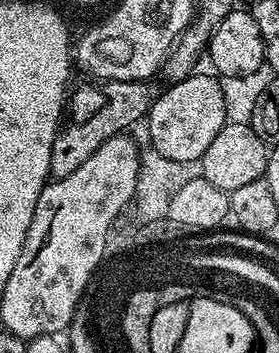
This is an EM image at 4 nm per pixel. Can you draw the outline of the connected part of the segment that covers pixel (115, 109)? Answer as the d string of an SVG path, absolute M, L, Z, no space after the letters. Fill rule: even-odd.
M85 80L85 83L77 91L74 89L68 95L61 124L55 132L55 144L51 144L50 175L53 178L71 176L71 172L75 172L75 168L79 168L79 164L91 160L91 156L108 138L124 135L135 120L148 115L149 110L153 107L153 101L159 93L158 87L153 87L153 84L149 80L143 82L132 82L131 80L111 80L110 82Z

